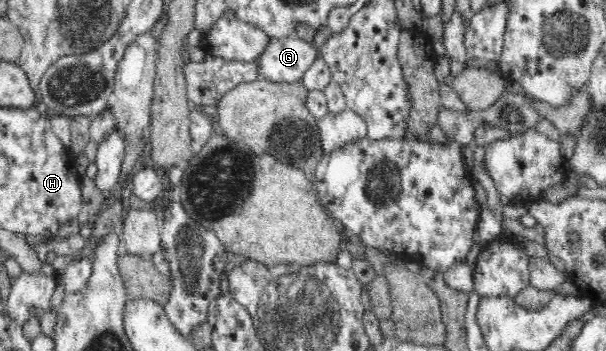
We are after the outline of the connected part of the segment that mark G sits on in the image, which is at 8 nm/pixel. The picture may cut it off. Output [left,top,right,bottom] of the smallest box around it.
[256,36,319,83]

